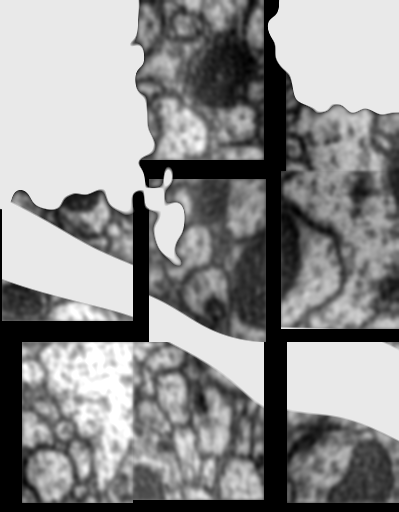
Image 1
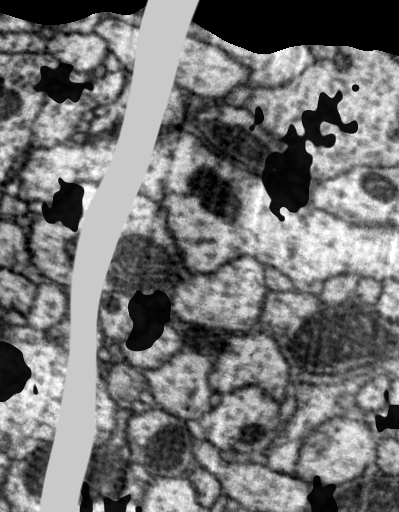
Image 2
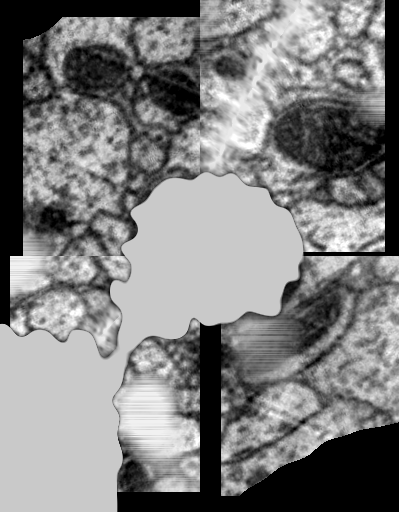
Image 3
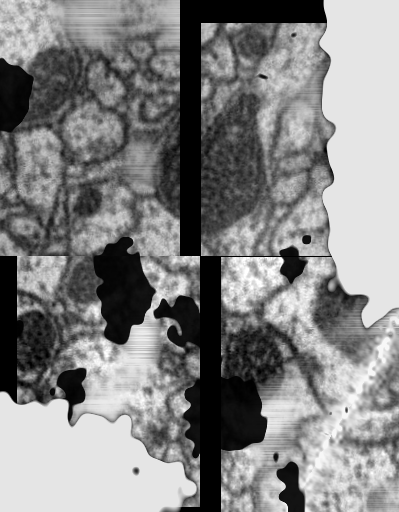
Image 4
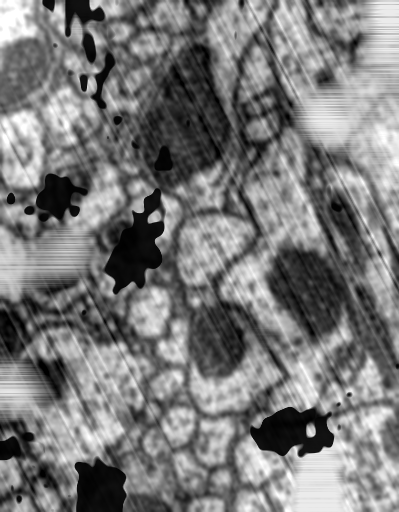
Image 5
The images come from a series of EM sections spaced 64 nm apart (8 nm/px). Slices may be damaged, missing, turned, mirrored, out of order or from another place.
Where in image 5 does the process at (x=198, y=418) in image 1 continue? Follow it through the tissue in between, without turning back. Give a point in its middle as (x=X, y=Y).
(x=216, y=434)

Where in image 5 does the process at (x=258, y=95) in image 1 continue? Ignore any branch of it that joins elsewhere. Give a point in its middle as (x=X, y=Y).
(x=258, y=130)

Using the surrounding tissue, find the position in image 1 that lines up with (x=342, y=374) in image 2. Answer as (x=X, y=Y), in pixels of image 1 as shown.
(x=192, y=57)

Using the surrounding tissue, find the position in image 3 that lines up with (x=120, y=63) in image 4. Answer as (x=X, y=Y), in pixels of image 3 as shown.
(x=376, y=20)

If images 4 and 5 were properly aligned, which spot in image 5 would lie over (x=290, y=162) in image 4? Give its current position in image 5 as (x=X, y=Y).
(x=251, y=105)

